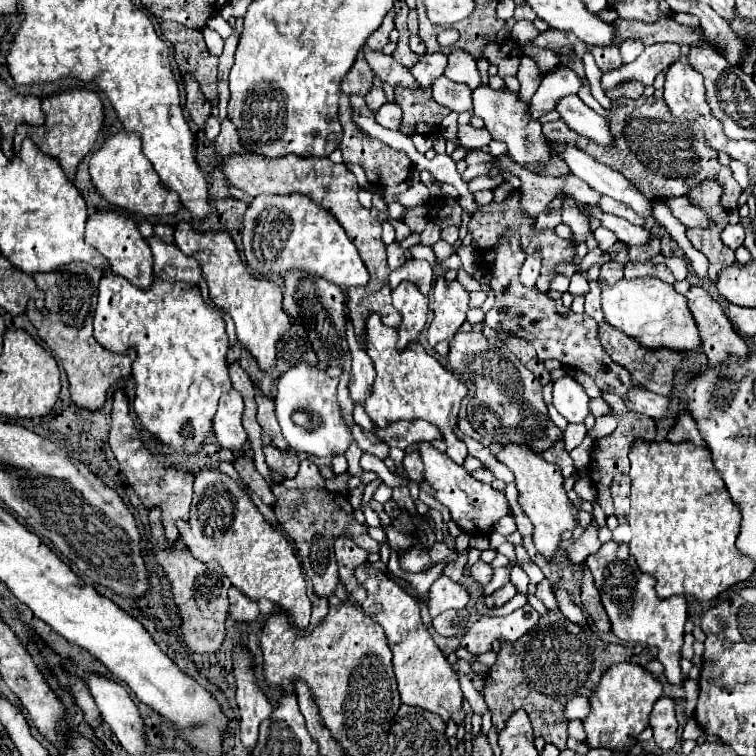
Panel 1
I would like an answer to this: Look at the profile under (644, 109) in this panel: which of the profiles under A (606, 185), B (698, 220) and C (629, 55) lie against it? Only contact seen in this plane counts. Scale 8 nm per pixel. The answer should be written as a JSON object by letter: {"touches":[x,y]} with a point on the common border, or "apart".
{"A":{"touches":[611,167]},"B":{"touches":[675,197]},"C":"apart"}

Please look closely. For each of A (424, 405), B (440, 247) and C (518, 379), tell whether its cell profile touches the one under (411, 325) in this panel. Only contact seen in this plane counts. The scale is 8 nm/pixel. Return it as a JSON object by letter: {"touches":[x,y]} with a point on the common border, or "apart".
{"A":{"touches":[405,346]},"B":"apart","C":"apart"}

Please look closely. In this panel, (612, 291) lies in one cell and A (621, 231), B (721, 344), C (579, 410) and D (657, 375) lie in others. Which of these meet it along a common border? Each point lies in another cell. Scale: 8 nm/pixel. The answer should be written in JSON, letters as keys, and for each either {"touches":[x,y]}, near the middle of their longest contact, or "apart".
{"A":"apart","B":{"touches":[693,321]},"C":"apart","D":{"touches":[641,342]}}

